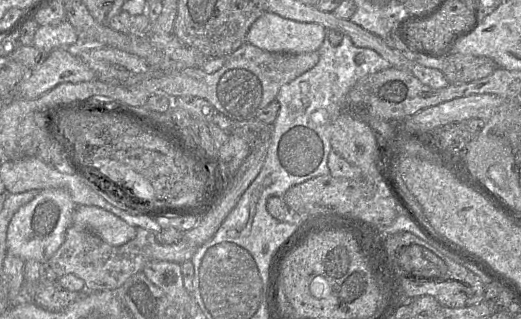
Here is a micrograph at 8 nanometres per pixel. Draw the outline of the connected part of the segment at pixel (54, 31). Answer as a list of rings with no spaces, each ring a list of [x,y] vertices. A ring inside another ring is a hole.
[[[67,19],[56,25],[39,25],[33,40],[34,46],[45,52],[57,48],[76,48],[78,42],[76,29]]]

